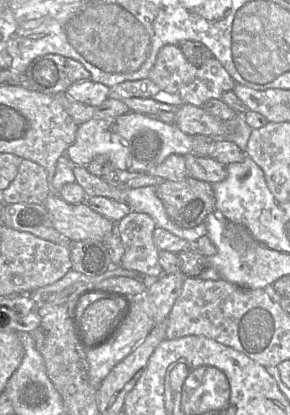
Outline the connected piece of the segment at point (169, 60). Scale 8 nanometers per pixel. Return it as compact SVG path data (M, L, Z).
M164 45L158 52L148 78L166 92L178 95L183 104L202 107L212 98L221 99L223 93L233 90L236 82L215 58L210 57L202 64L193 64L178 45Z

